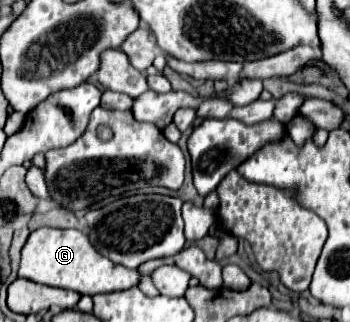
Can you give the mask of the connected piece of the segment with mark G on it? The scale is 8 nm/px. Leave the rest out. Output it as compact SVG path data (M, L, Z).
M38 228L30 234L26 246L22 248L22 262L20 262L18 276L46 286L74 290L78 294L88 294L88 296L128 290L140 284L140 272L132 272L130 268L112 264L108 258L96 252L86 232L58 230L58 228Z

